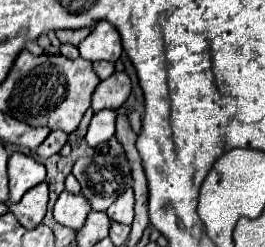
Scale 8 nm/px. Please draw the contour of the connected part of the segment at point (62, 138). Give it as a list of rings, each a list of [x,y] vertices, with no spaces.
[[[55,130],[51,132],[45,142],[37,148],[37,156],[43,156],[43,158],[49,158],[53,154],[57,154],[63,146],[67,144],[67,134],[63,130]]]

